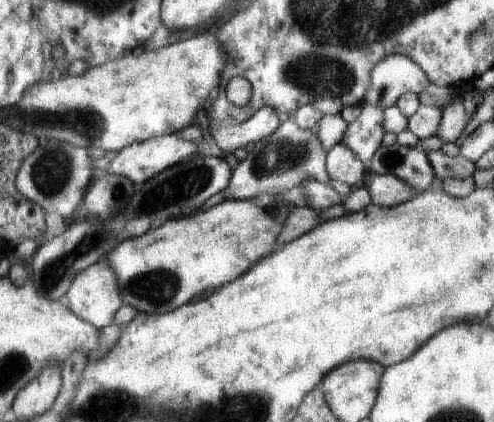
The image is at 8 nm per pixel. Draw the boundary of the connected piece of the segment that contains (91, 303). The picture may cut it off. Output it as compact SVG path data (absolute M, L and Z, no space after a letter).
M105 260L96 262L85 270L78 272L74 276L63 300L71 309L71 312L75 313L75 316L95 325L96 329L109 326L113 322L115 312L119 310L119 306L124 304L121 289L118 287L118 277Z

